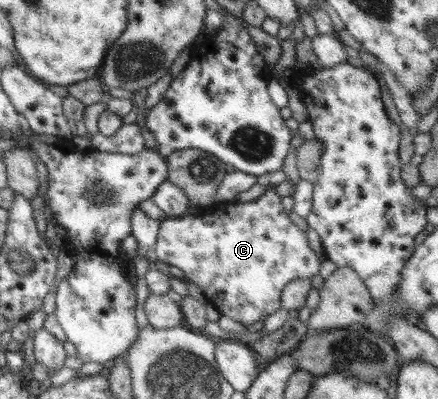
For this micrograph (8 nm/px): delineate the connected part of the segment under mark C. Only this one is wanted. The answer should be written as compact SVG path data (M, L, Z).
M275 185L266 186L266 192L250 202L215 203L202 215L190 214L160 223L154 247L158 259L184 271L184 278L202 289L208 303L221 315L231 317L244 326L265 320L280 308L280 295L290 281L319 274L321 260L308 244L307 232L296 226L282 205L282 198L275 192Z

